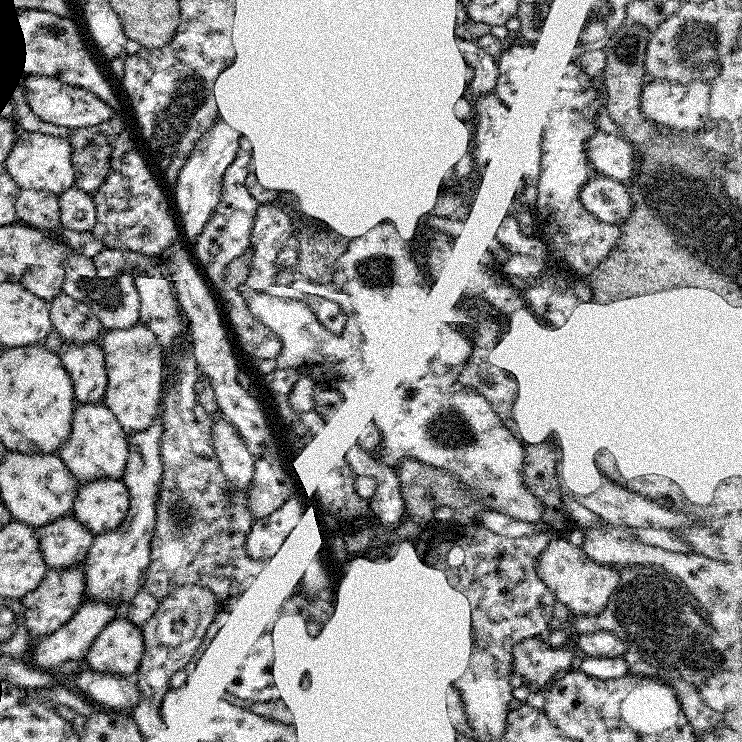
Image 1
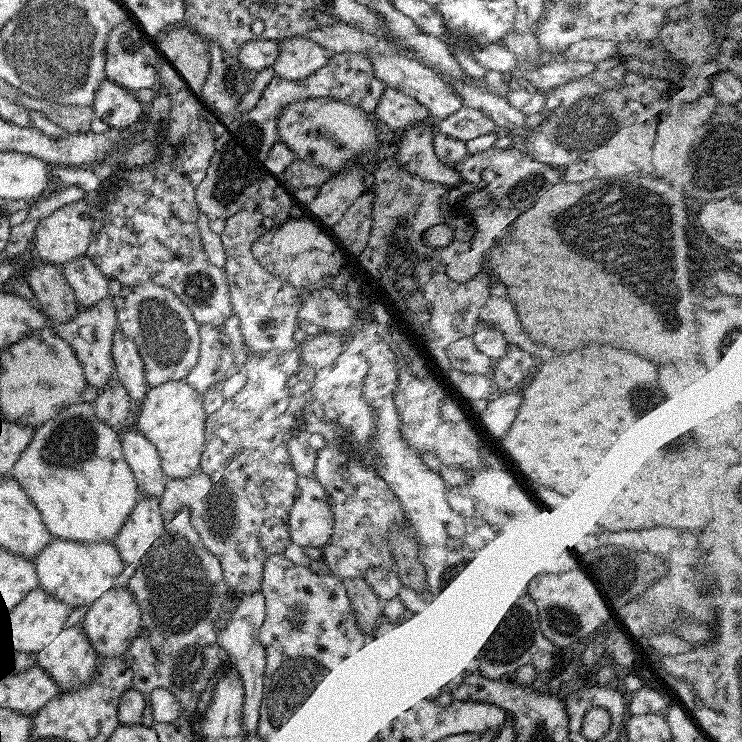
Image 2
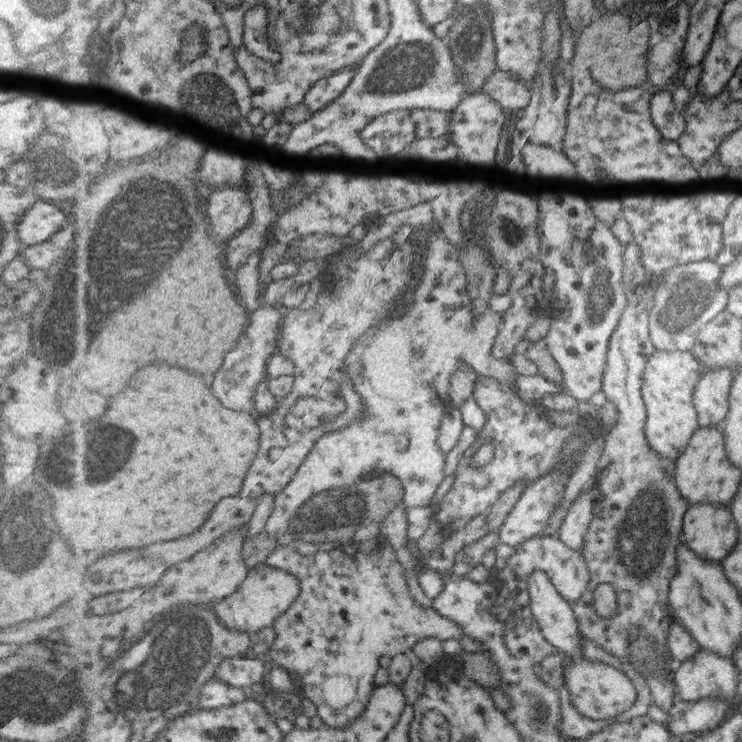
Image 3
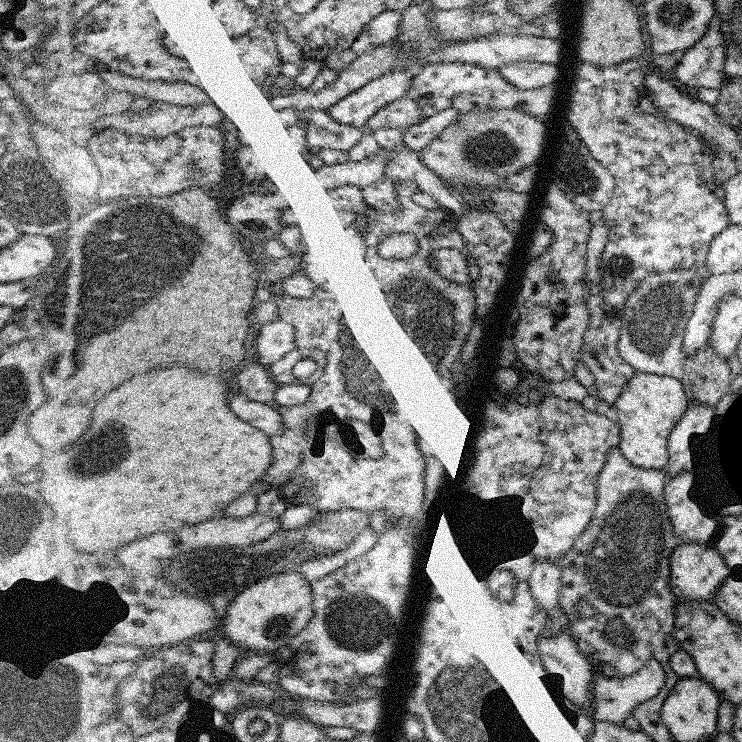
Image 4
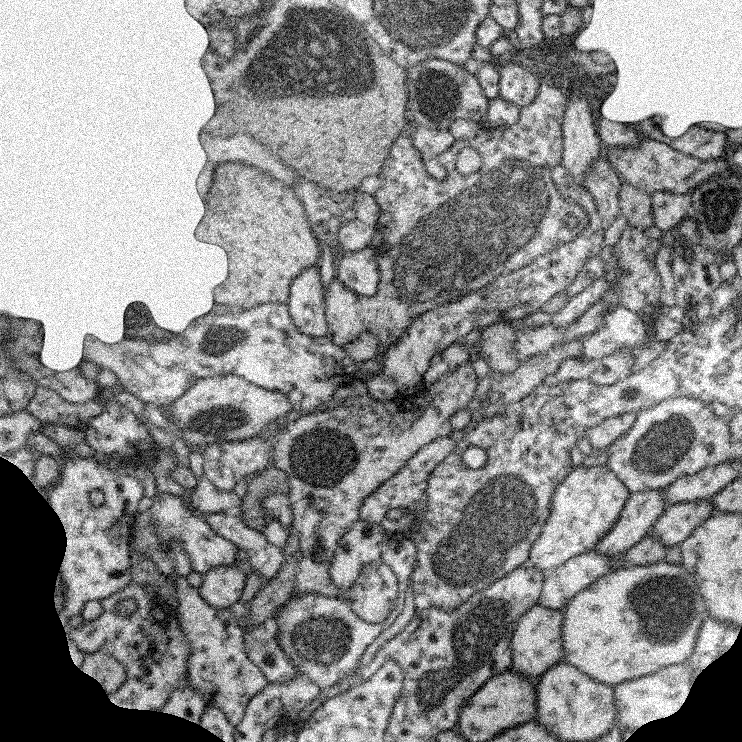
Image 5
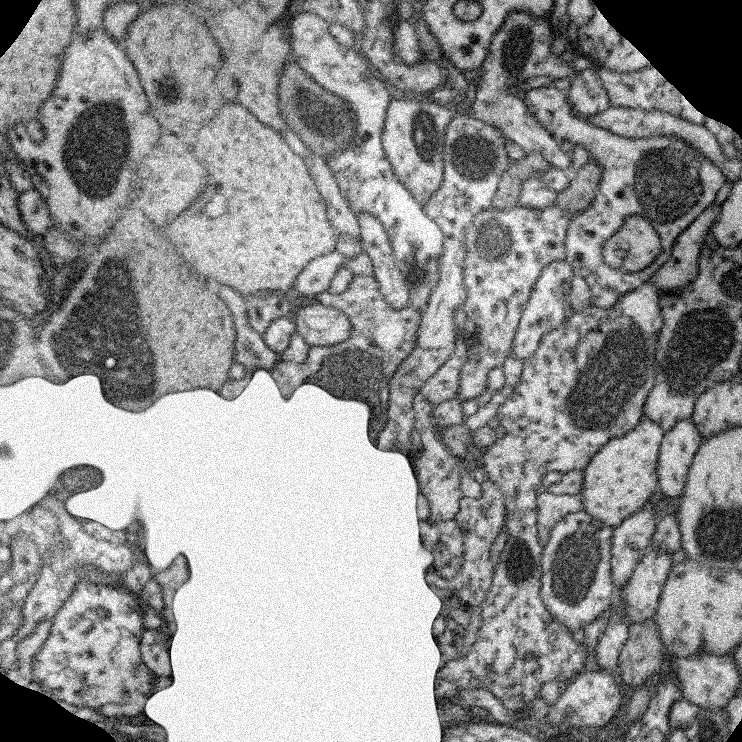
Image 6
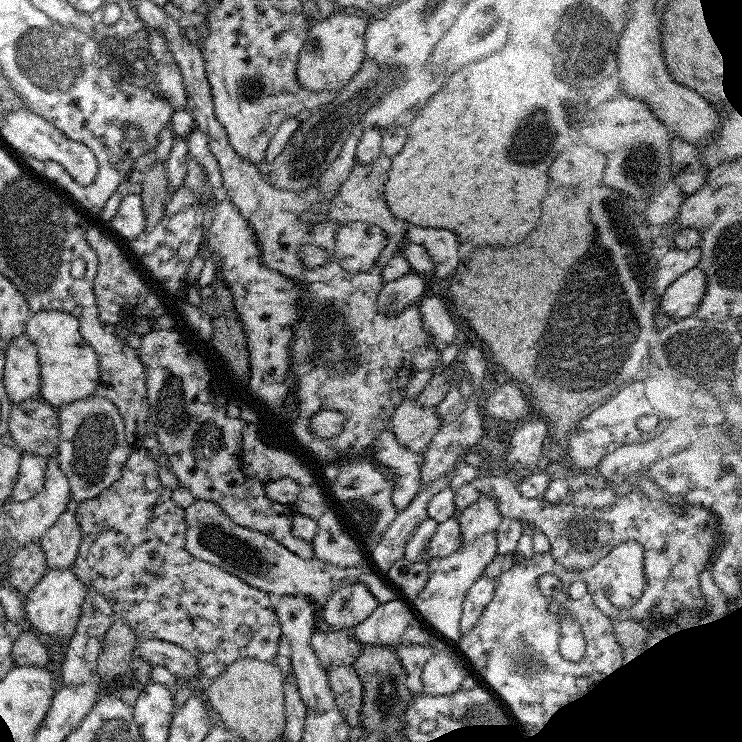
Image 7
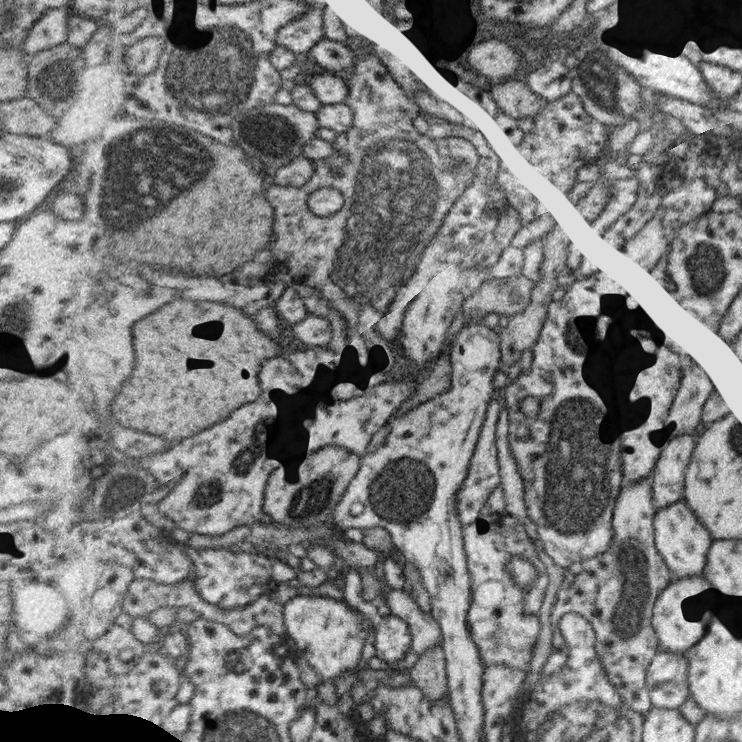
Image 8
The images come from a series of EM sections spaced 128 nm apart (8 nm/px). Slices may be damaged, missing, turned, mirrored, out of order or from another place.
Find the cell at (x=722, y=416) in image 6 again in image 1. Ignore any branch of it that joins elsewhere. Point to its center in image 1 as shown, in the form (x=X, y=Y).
(x=95, y=448)

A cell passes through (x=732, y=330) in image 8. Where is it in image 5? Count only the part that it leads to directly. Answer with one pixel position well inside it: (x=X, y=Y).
(x=709, y=483)

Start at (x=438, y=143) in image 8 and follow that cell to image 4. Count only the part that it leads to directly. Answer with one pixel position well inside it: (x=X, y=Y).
(x=411, y=317)

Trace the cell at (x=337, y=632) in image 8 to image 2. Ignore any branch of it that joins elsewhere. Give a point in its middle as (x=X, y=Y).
(x=319, y=673)

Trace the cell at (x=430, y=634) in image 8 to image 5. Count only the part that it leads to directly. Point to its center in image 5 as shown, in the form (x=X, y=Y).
(x=267, y=559)

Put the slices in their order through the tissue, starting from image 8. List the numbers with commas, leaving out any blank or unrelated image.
8, 5, 6, 2, 4, 7, 3, 1

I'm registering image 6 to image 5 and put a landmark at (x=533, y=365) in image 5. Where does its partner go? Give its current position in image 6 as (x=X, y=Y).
(x=462, y=468)

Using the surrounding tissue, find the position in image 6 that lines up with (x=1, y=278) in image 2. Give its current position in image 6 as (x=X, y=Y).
(x=666, y=710)

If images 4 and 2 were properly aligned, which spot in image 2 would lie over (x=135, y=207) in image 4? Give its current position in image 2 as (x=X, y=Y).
(x=617, y=184)

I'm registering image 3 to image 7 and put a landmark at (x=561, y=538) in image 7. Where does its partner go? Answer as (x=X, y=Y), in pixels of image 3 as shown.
(x=233, y=109)

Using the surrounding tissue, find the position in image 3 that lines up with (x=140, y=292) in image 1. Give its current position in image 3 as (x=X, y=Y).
(x=654, y=310)

